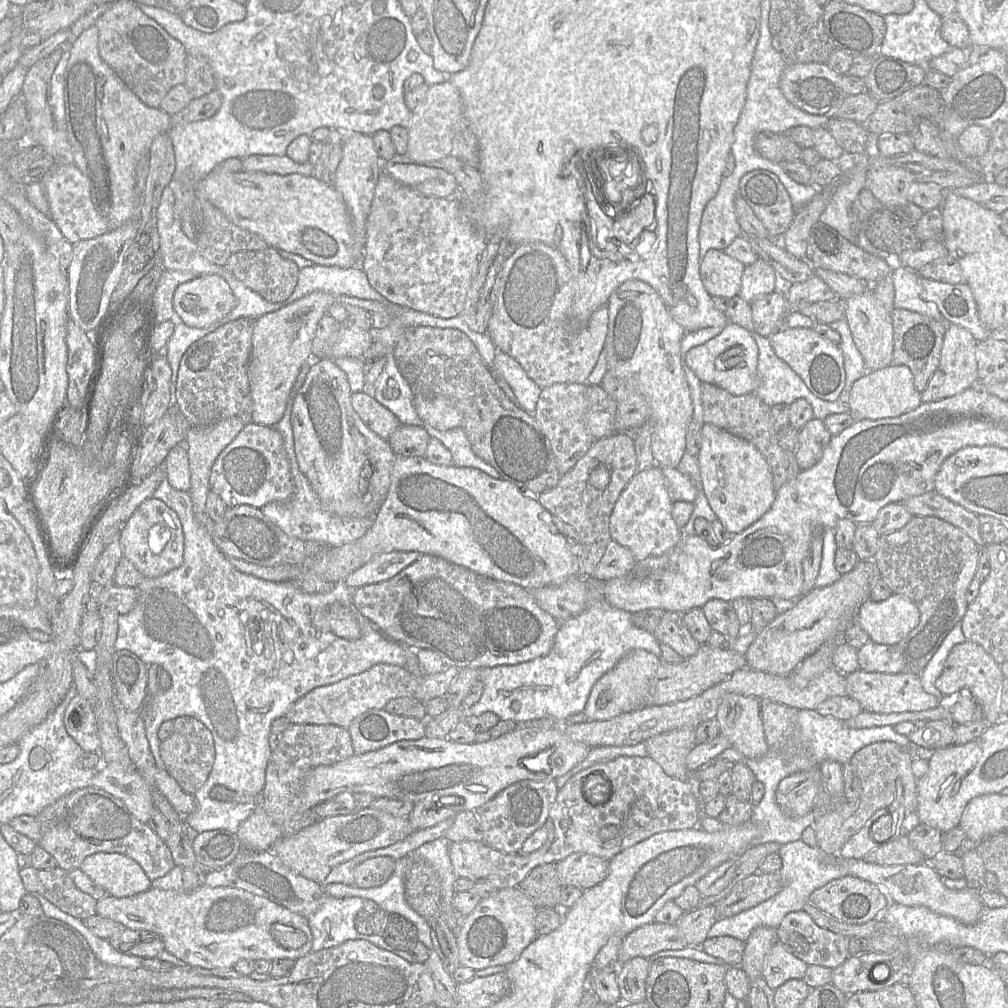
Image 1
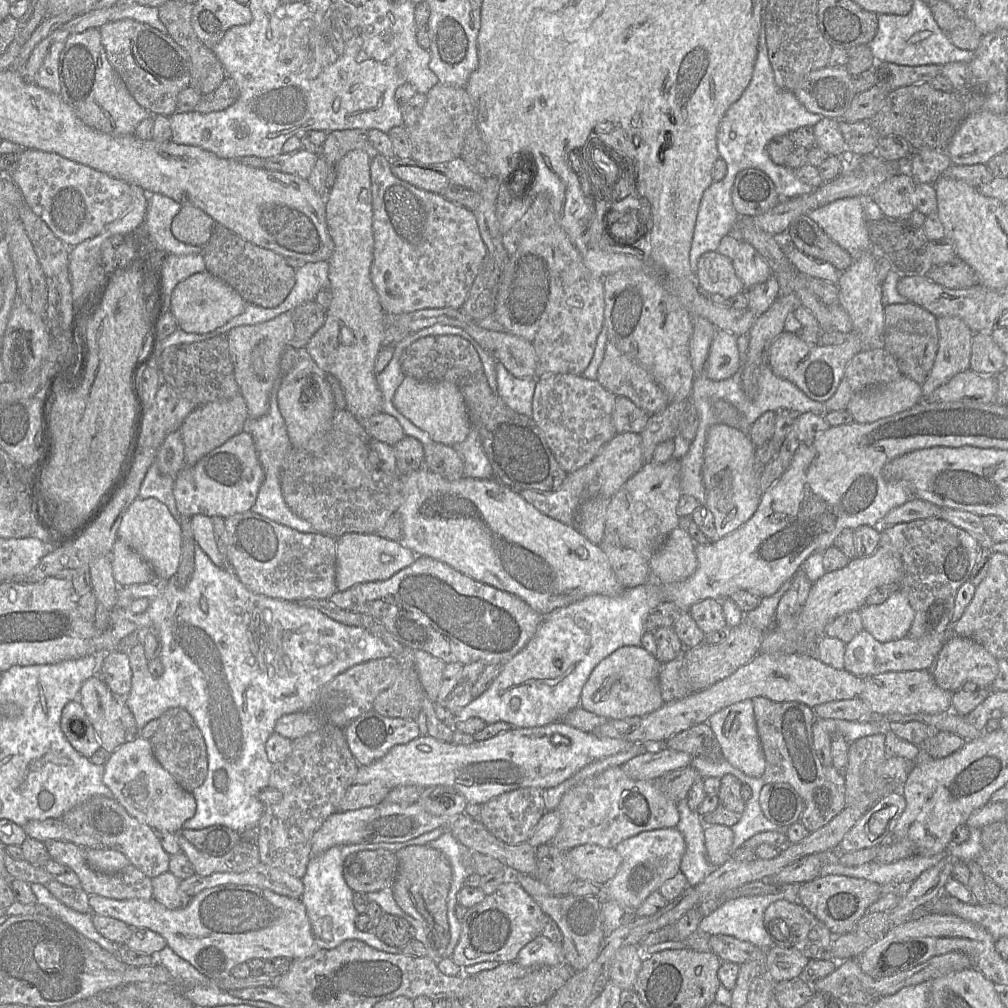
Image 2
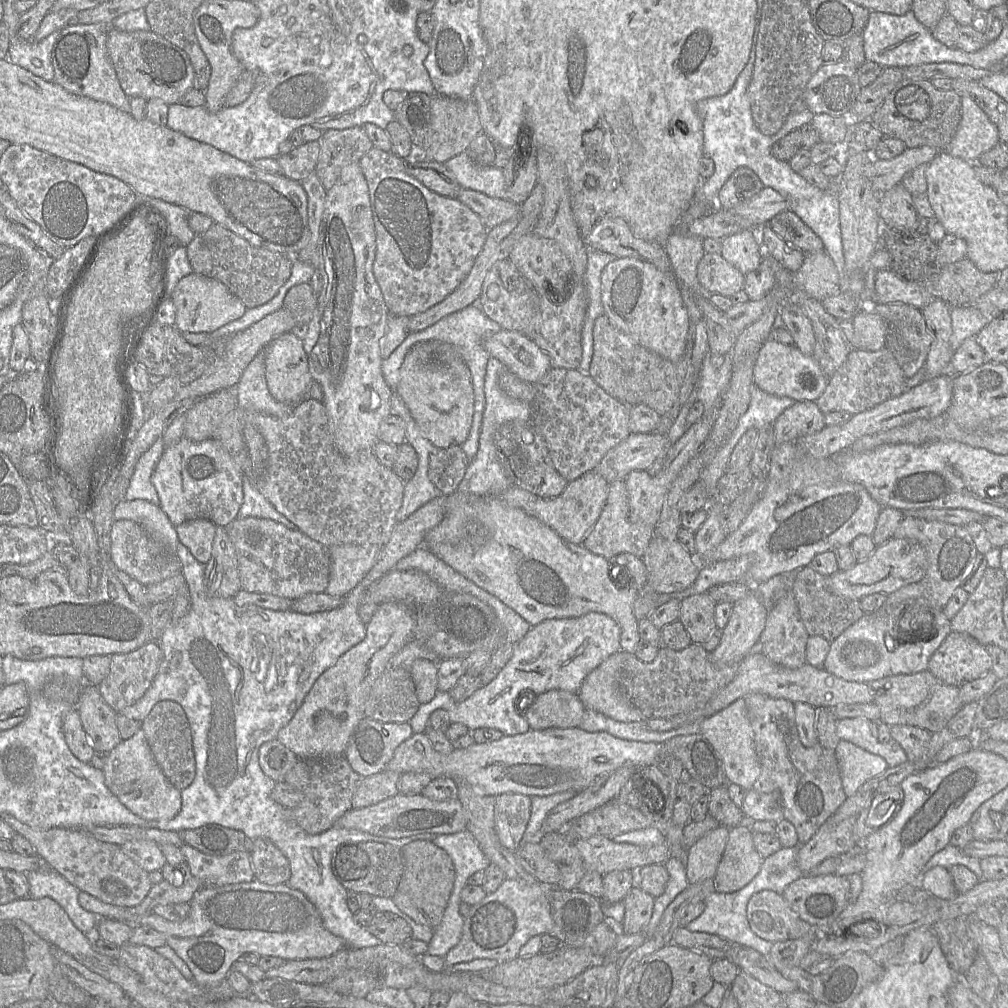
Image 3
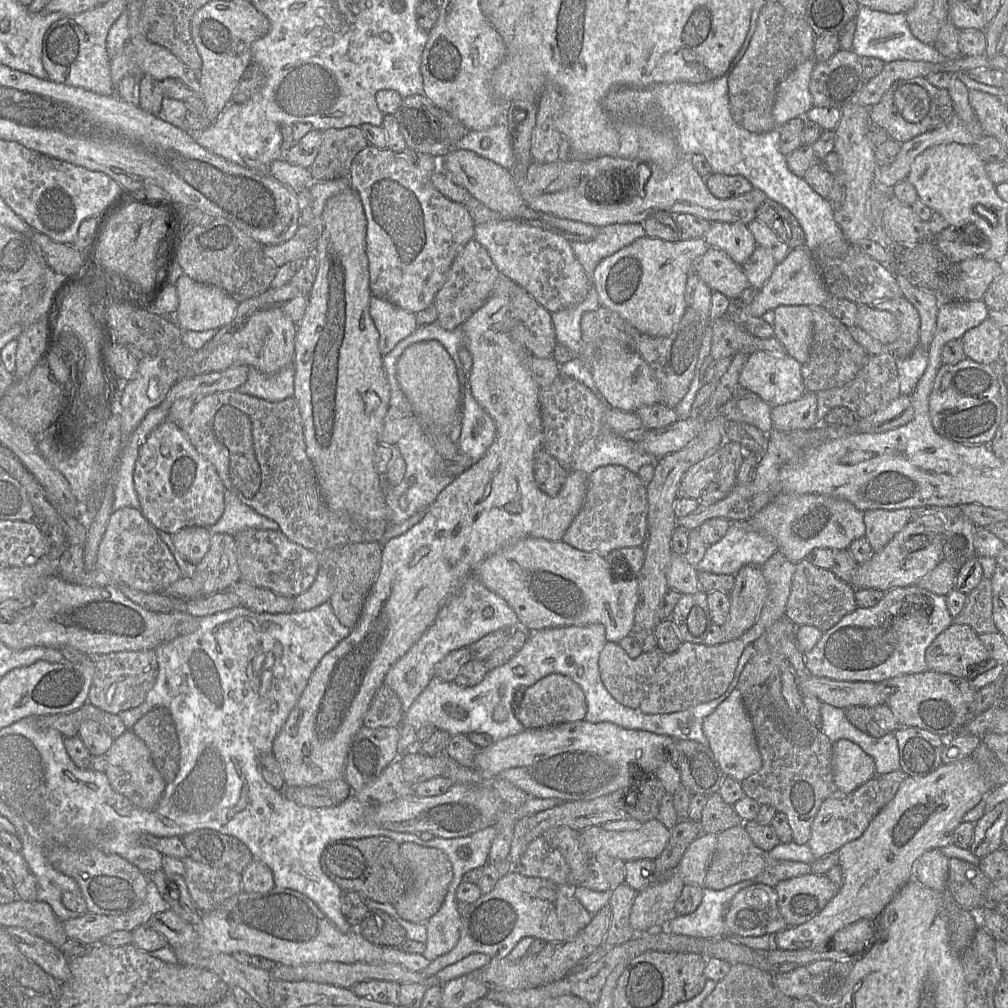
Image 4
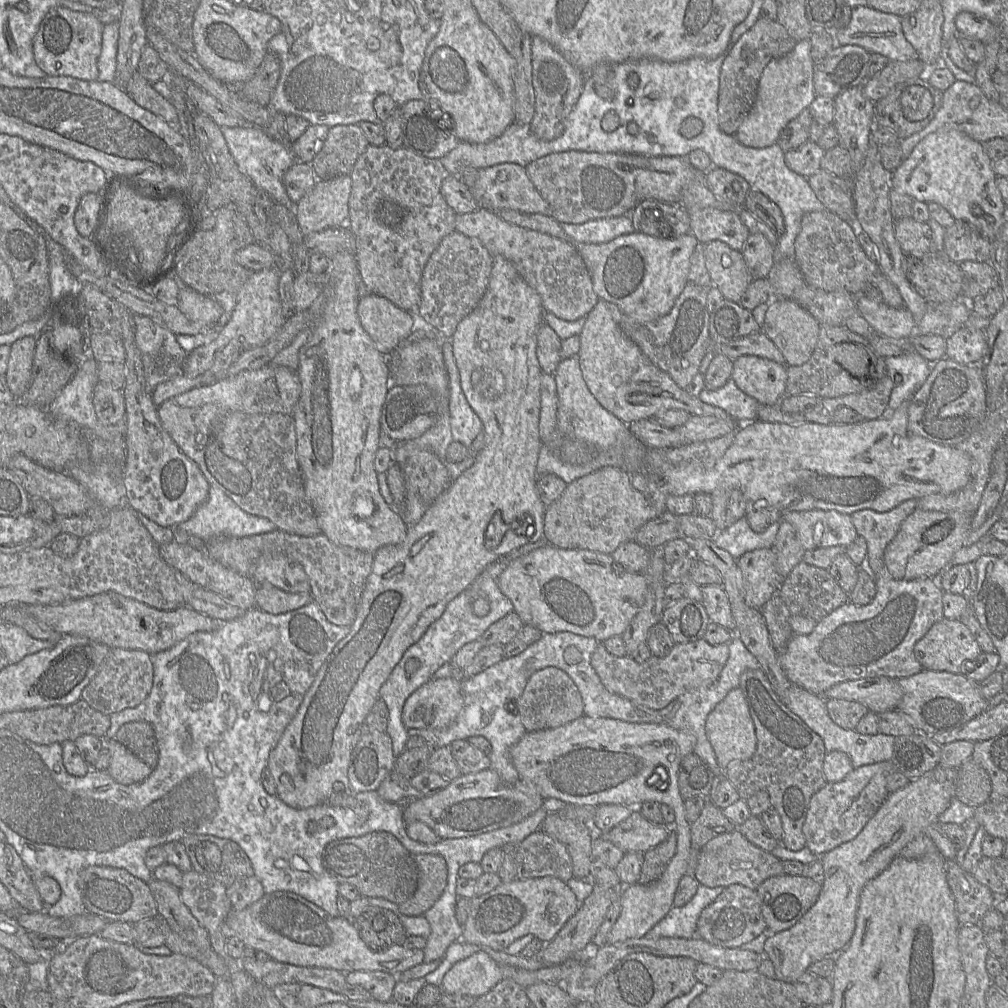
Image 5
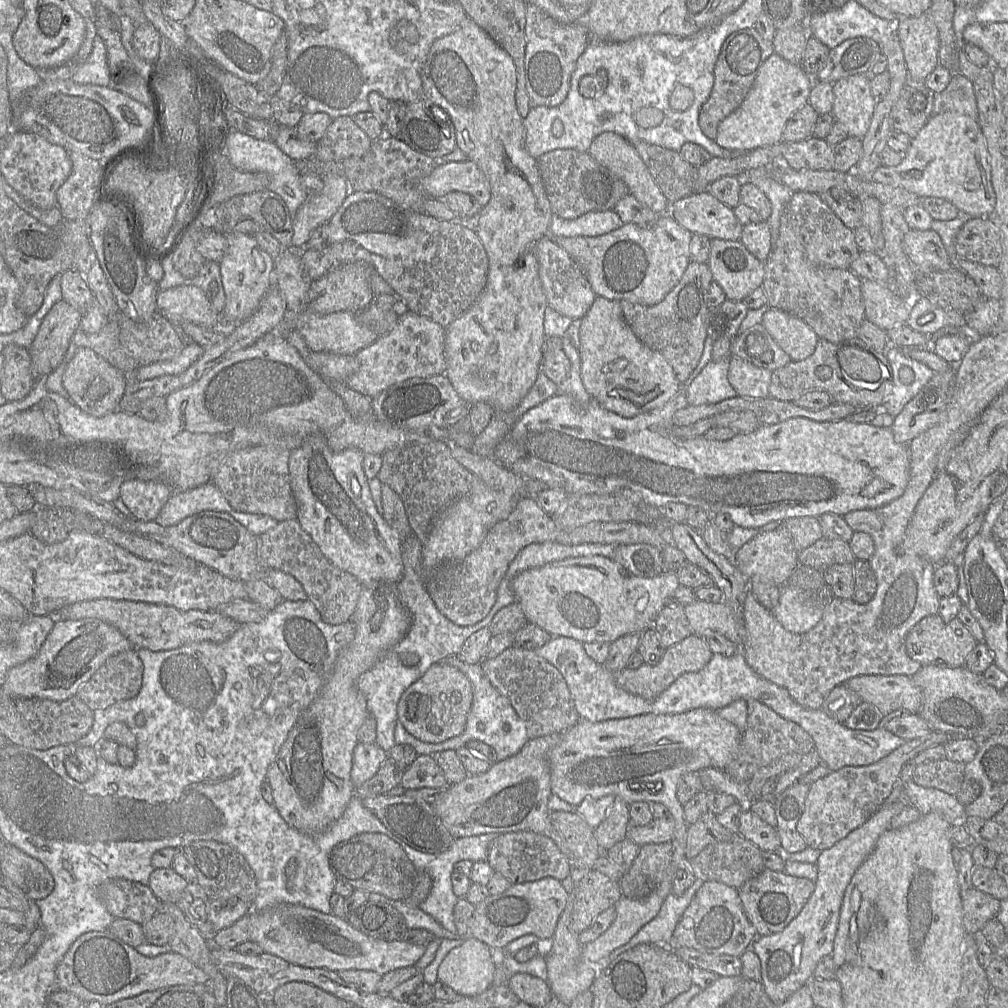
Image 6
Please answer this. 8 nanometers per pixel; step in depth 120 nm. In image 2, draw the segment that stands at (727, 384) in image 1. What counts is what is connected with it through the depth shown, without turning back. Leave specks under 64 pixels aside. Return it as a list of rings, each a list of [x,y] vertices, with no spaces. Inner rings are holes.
[[[717,330],[703,366],[704,374],[709,379],[718,381],[731,377],[740,367],[737,336]]]

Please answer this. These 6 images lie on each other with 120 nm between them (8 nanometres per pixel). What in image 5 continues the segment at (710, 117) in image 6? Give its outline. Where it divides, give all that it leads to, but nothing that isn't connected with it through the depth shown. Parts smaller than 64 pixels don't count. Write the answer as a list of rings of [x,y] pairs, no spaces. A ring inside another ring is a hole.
[[[758,18],[755,24],[743,33],[738,41],[730,43],[721,65],[718,91],[718,124],[727,135],[735,135],[739,126],[751,111],[759,81],[766,65],[773,59],[789,53],[797,44],[787,30],[776,20]]]

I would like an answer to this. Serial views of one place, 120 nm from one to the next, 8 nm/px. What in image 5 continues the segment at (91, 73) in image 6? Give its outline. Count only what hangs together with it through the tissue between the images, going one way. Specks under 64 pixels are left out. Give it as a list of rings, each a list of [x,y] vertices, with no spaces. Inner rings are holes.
[[[119,21],[104,25],[102,33],[101,54],[97,61],[97,81],[114,83],[117,69],[117,44],[119,36]]]

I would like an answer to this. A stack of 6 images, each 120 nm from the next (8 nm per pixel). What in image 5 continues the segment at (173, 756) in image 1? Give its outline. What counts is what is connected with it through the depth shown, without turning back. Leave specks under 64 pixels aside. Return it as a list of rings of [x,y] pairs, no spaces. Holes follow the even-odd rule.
[[[146,721],[122,725],[114,739],[124,745],[140,760],[154,769],[158,763],[158,747],[152,725]]]

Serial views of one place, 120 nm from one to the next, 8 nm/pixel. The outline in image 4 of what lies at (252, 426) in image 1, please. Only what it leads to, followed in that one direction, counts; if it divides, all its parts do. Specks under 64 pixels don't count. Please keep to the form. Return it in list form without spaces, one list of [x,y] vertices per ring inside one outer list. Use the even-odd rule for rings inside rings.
[[[171,421],[161,423],[140,446],[133,481],[139,509],[157,531],[162,530],[173,535],[186,527],[210,527],[224,512],[226,489],[215,467]]]

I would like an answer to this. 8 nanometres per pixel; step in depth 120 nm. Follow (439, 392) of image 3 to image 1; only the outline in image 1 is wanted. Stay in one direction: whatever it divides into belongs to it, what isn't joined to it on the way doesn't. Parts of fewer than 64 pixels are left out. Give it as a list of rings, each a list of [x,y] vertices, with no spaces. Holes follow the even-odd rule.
[[[414,395],[414,407],[418,416],[433,428],[446,431],[462,426],[462,415],[447,397]]]

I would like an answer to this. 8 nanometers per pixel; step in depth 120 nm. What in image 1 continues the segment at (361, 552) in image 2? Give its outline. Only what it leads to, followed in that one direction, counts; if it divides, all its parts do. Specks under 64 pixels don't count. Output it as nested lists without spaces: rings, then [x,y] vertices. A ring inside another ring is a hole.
[[[393,551],[374,556],[365,565],[352,572],[344,583],[358,588],[389,580],[422,556],[418,551]]]

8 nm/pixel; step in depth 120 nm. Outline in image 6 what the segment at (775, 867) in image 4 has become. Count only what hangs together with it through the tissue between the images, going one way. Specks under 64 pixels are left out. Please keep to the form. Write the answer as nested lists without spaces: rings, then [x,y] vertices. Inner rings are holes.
[[[738,833],[730,841],[708,845],[688,865],[697,880],[721,882],[737,889],[766,869],[761,849]]]

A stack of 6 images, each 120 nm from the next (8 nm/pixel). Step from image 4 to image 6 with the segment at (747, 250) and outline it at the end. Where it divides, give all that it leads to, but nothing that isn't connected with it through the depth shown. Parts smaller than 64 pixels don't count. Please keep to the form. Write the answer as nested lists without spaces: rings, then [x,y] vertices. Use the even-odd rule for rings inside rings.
[[[709,191],[693,193],[671,203],[670,215],[692,234],[710,239],[739,241],[743,225],[731,207],[720,202]]]

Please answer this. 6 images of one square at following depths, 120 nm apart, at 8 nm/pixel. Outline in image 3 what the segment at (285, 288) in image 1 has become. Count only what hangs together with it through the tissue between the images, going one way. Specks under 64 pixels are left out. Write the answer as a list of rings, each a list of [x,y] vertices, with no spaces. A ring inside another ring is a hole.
[[[218,223],[196,235],[187,245],[186,251],[193,273],[219,280],[247,308],[269,302],[289,279],[295,261],[279,252],[255,247]]]

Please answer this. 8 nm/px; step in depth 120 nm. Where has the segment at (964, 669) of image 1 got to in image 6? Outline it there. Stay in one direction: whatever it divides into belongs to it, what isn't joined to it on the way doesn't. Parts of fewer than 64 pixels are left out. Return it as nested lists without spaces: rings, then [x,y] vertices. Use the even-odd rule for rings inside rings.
[[[938,613],[926,616],[906,634],[905,649],[908,656],[924,665],[938,665],[951,668],[965,666],[965,660],[977,645],[970,630],[957,618],[946,621]]]

